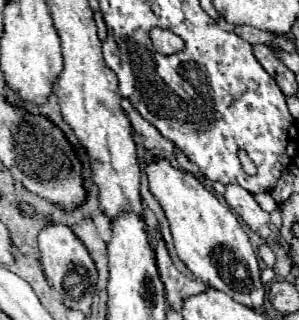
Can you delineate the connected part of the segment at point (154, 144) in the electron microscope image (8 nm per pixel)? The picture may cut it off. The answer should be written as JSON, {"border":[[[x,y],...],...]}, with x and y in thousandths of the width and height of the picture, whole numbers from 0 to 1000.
{"border":[[[435,334],[435,341],[421,347],[421,359],[428,359],[448,409],[482,428],[488,491],[528,491],[528,484],[542,484],[542,491],[569,497],[589,522],[602,522],[595,503],[589,503],[589,484],[582,484],[582,447],[575,447],[575,441],[548,434],[548,428],[528,416],[528,403],[508,397],[495,378],[482,378],[475,359],[468,359],[448,334]]]}

